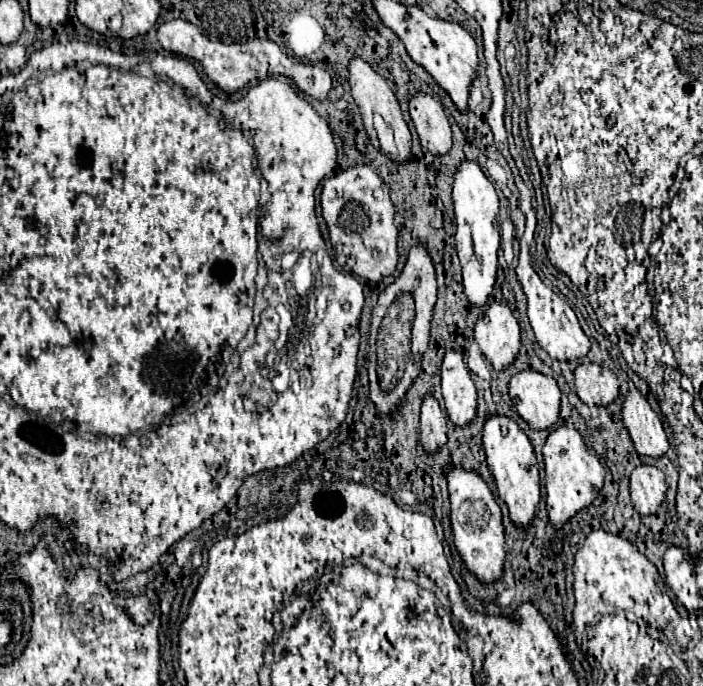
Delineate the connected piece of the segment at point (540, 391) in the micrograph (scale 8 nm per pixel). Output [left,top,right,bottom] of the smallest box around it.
[510,370,560,430]

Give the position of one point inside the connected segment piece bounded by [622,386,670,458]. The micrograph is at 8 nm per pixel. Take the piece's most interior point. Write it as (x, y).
(644, 425)

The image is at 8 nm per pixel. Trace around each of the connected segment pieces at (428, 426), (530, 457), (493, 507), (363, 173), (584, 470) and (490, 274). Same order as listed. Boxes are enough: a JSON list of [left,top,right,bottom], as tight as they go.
[[420,396,446,454],[482,416,540,528],[448,468,504,584],[320,166,398,282],[542,428,604,530],[454,162,500,306]]

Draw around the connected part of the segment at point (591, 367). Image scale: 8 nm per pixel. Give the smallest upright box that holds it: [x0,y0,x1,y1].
[574,364,618,406]

